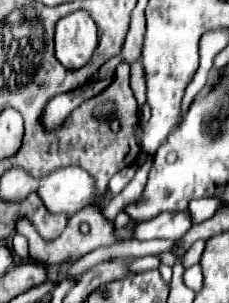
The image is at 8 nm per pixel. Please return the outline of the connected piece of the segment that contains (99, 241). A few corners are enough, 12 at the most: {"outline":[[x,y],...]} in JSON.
{"outline":[[87,207],[68,220],[53,243],[45,243],[27,219],[29,257],[41,265],[77,259],[123,241],[101,207]]}

